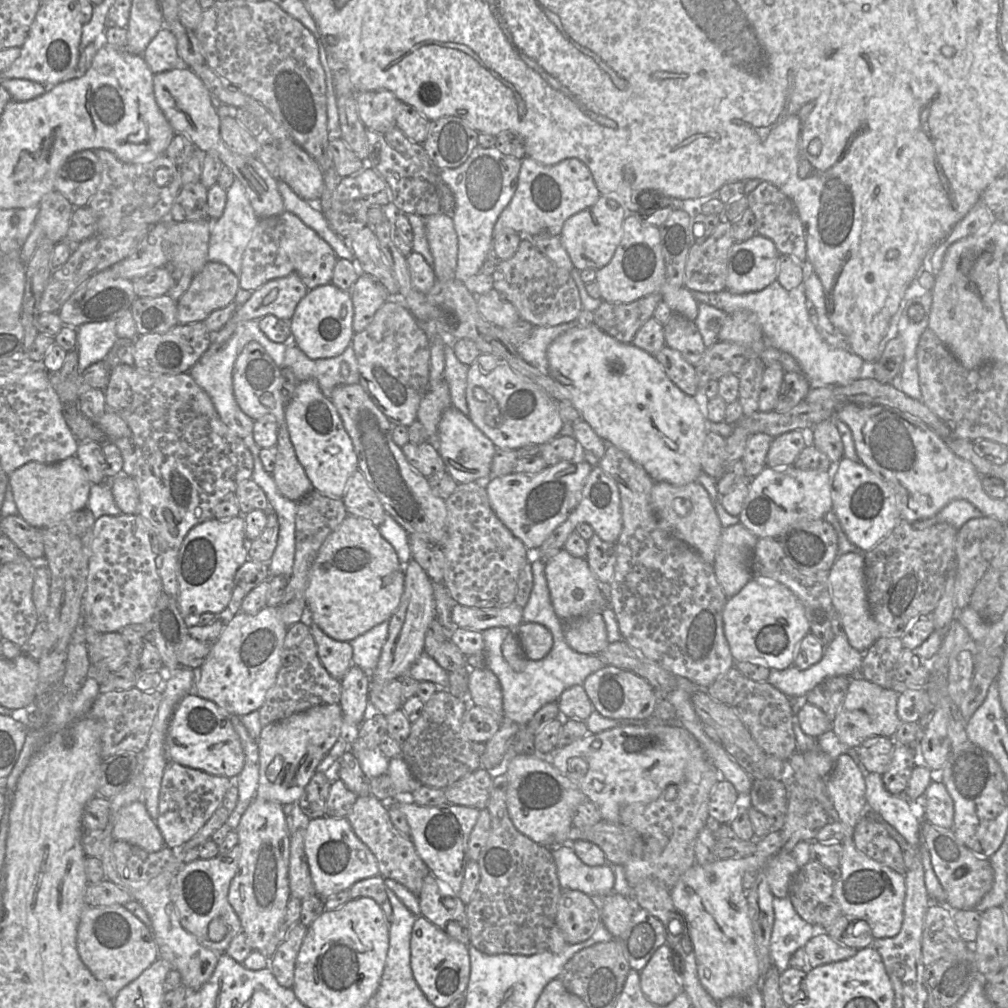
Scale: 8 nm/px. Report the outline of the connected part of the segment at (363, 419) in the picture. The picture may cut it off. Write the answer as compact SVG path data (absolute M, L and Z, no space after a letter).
M359 383L336 386L330 400L351 438L358 470L378 496L385 512L408 534L425 534L428 541L443 547L448 536L445 500L432 492L428 479L409 464L401 447L393 441L392 429L395 425L391 424Z

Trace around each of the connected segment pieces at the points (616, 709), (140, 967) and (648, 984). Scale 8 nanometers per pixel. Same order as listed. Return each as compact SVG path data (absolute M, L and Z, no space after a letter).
M612 665L590 674L583 683L594 709L602 716L611 719L646 719L649 718L658 701L654 688L634 672Z
M123 905L87 906L80 916L76 943L80 959L111 999L159 958L151 929Z
M667 943L660 946L639 972L641 990L656 1006L666 1006L683 991L673 964L673 952Z

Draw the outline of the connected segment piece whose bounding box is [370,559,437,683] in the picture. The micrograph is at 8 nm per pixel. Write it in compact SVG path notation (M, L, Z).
M414 559L403 565L405 568L404 592L398 608L389 619L387 640L382 647L377 667L370 675L372 683L386 683L409 676L410 669L425 651L427 629L437 618L432 580Z

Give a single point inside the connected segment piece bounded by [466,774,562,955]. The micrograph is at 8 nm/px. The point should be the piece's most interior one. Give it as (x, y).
(513, 909)

